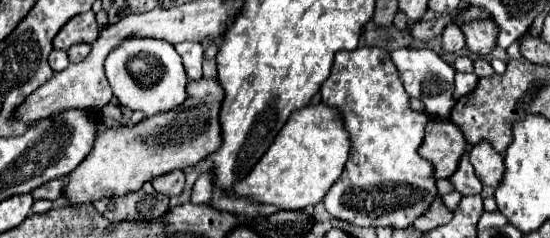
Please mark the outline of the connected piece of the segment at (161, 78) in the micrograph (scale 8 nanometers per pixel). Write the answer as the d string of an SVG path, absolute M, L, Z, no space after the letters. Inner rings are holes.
M128 37L112 53L108 53L104 61L104 71L112 93L120 101L120 105L132 111L142 111L146 117L170 111L182 105L186 99L188 77L182 67L180 55L168 41L152 37Z

